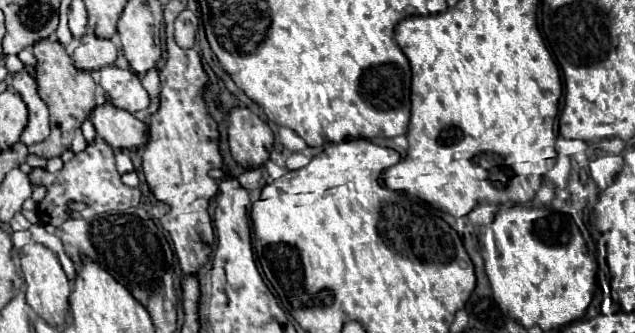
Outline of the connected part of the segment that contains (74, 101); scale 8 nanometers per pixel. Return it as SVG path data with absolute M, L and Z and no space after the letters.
M44 39L42 43L36 43L32 47L38 65L36 65L36 81L38 81L38 95L46 101L48 111L50 111L50 137L34 147L30 147L28 151L32 155L50 159L50 157L60 157L72 143L74 139L74 131L82 127L82 123L86 119L90 119L92 109L96 107L96 99L94 99L94 91L96 91L96 83L90 77L90 73L86 71L78 71L72 63L72 59L68 57L68 53L64 51L64 47L58 41L50 41Z

